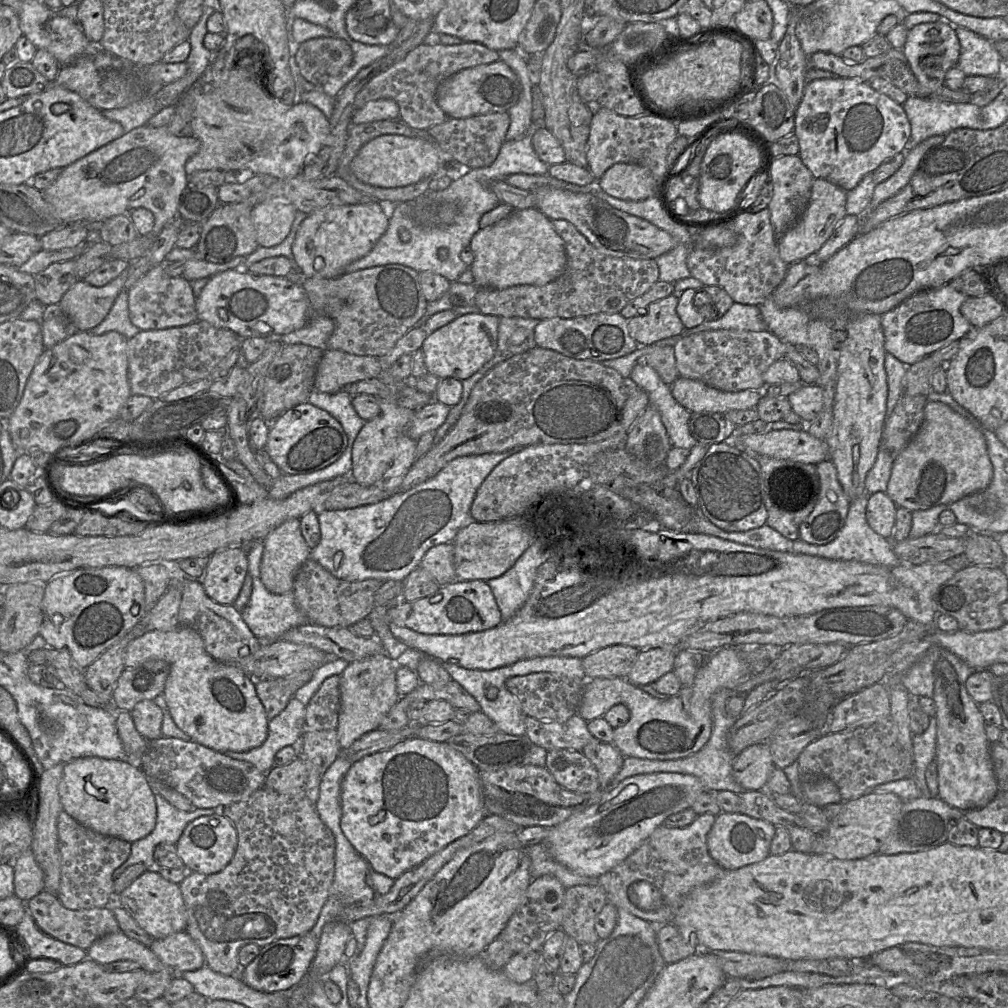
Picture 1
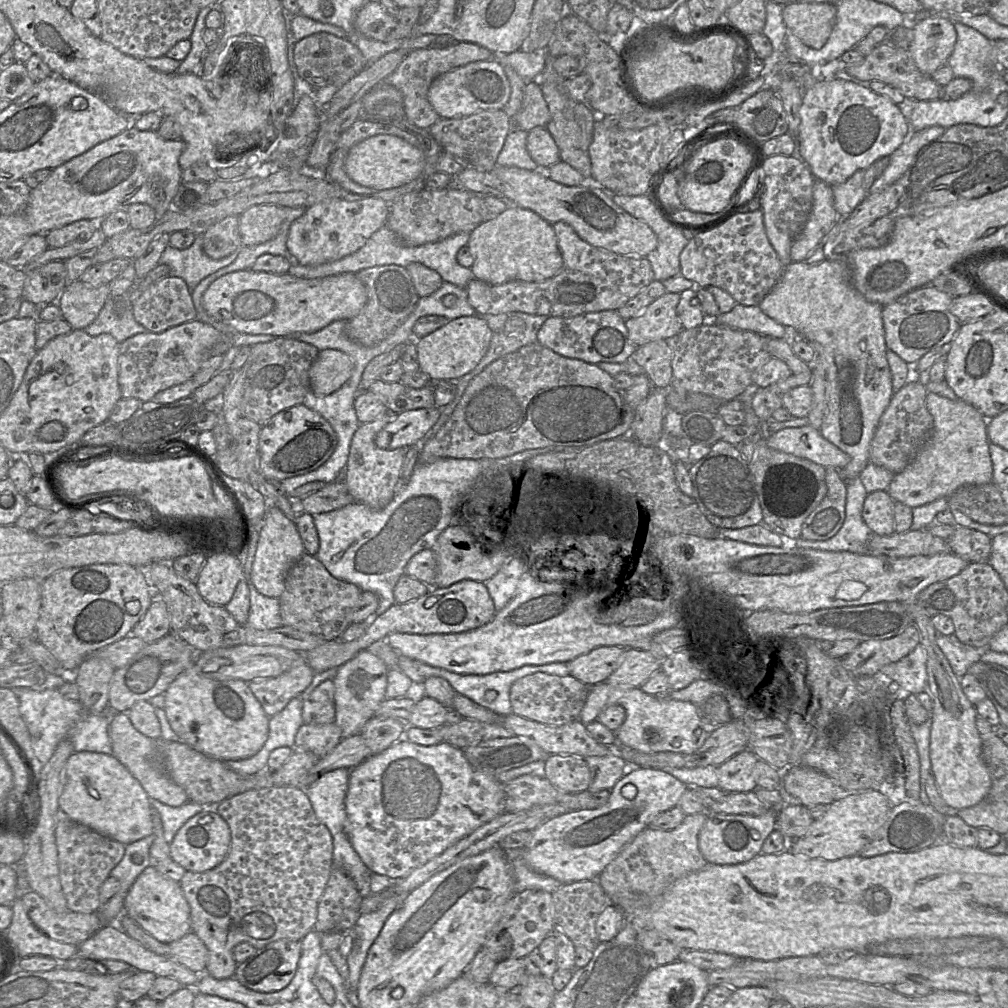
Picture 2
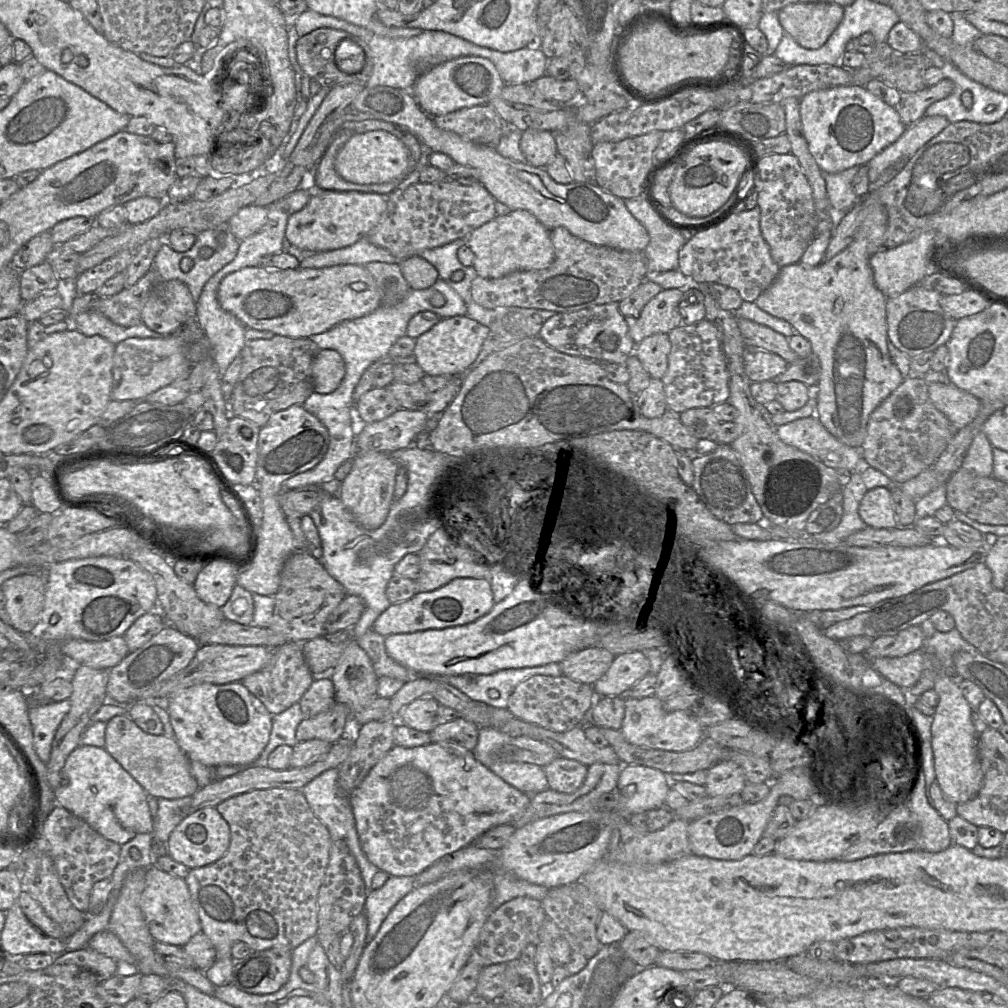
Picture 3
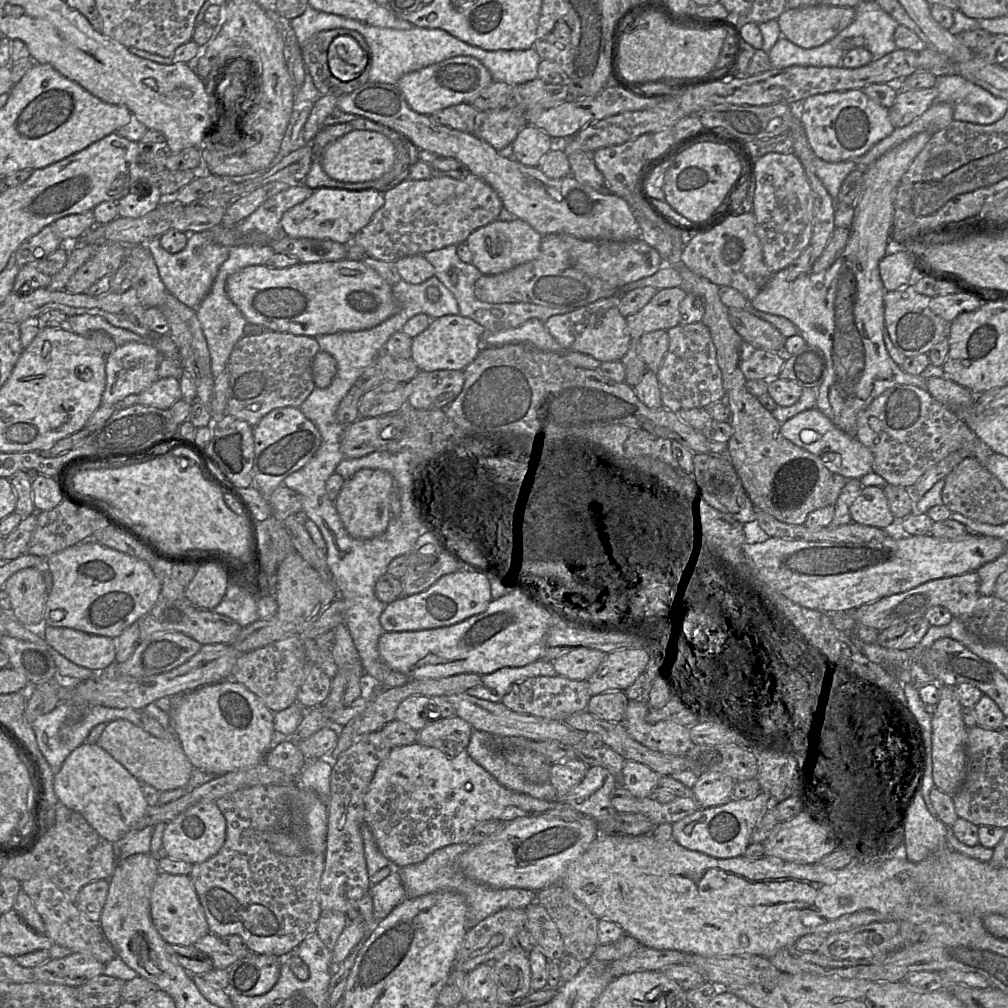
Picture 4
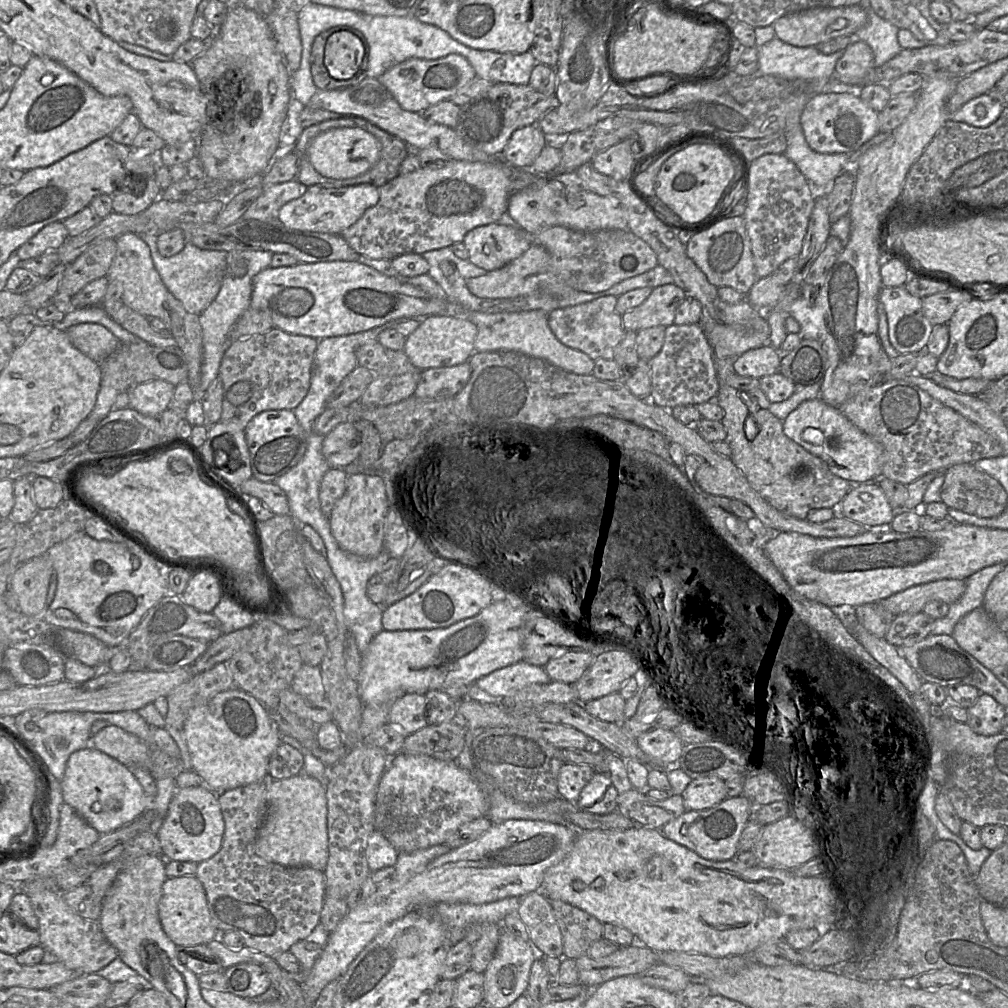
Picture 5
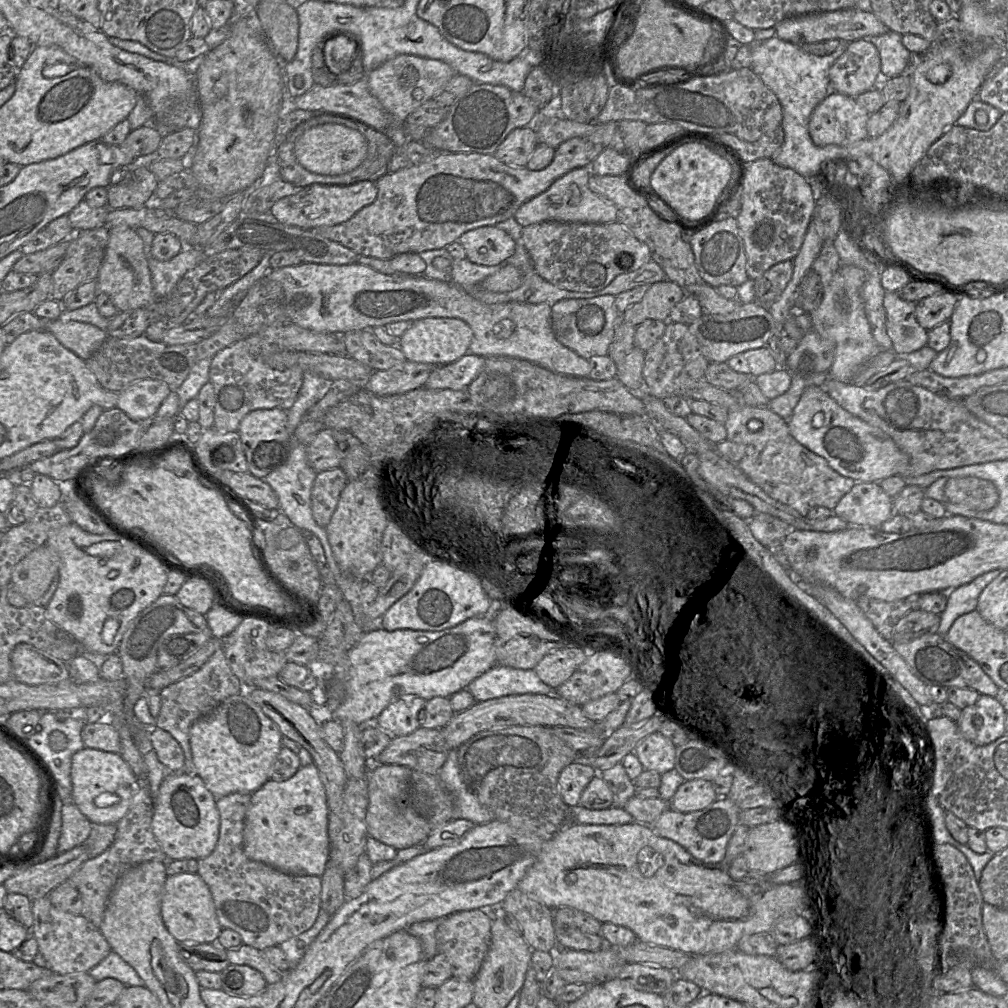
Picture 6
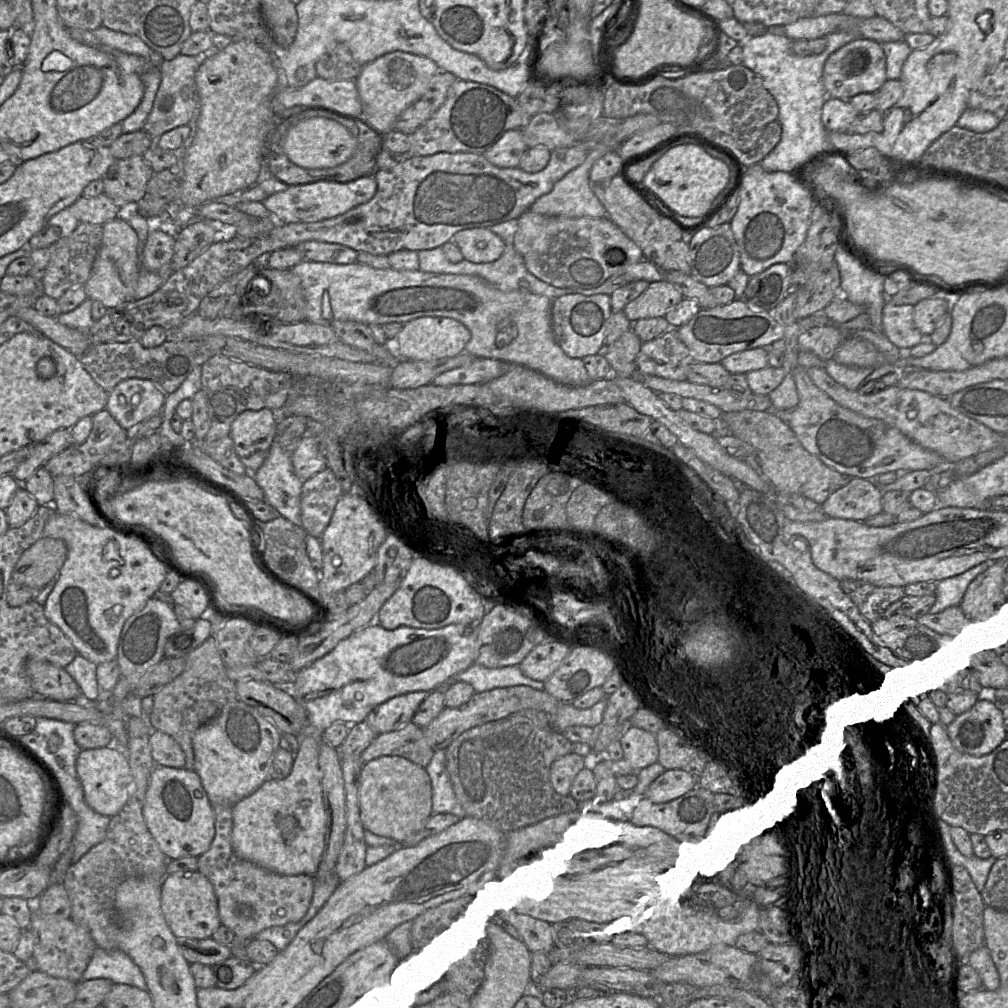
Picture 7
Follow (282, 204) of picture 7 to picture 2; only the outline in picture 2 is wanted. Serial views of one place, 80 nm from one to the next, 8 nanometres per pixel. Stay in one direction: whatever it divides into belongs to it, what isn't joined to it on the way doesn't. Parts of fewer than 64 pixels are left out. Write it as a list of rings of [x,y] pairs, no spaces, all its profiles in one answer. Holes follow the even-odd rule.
[[[344,195],[314,204],[290,226],[287,249],[305,266],[339,260],[360,249],[367,240],[386,224],[390,205],[371,196]]]

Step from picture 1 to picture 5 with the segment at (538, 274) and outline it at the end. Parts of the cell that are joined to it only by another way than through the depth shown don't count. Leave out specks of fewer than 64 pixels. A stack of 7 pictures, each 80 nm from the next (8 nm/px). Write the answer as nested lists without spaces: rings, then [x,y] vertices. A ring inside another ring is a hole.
[[[496,222],[469,231],[463,239],[463,244],[469,254],[468,261],[490,272],[500,269],[520,257],[531,247],[533,238],[522,228],[506,226]]]

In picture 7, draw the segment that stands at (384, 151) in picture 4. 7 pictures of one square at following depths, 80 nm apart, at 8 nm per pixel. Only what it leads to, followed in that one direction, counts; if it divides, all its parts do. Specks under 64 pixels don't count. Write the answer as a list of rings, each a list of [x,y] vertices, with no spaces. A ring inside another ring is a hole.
[[[313,115],[294,123],[288,129],[283,142],[283,152],[299,167],[323,169],[346,162],[355,152],[356,146],[356,138],[342,124],[323,115]]]

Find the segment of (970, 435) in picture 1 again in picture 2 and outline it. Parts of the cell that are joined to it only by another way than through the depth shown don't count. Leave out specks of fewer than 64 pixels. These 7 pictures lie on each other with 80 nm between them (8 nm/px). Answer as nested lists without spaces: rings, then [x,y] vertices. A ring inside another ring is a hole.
[[[927,393],[926,407],[933,417],[934,425],[928,441],[915,459],[899,474],[896,474],[887,490],[895,502],[911,508],[920,507],[940,498],[948,498],[965,485],[984,485],[992,483],[993,464],[990,455],[990,440],[986,419],[973,405],[958,399],[953,401],[935,393]]]

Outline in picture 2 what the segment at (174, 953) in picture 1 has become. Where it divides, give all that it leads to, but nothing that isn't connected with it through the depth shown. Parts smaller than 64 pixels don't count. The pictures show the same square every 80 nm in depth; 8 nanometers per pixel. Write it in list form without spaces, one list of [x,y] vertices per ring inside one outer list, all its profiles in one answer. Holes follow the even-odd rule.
[[[189,932],[181,939],[168,944],[168,957],[193,972],[203,974],[206,971],[208,950],[203,941]]]

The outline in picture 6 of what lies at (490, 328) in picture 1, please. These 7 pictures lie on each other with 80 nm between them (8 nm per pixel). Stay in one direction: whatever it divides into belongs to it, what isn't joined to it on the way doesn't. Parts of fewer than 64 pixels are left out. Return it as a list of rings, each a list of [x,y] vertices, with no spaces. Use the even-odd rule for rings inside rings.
[[[424,318],[412,322],[398,340],[405,359],[418,363],[446,365],[455,362],[469,352],[473,338],[471,327],[457,318]]]

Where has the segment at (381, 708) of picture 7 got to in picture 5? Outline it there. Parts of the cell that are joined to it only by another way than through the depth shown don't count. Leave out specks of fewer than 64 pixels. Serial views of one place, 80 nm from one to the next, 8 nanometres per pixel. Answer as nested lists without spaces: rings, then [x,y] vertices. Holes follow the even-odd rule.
[[[404,694],[392,704],[388,723],[395,725],[405,736],[414,734],[428,725],[425,709],[425,694]]]

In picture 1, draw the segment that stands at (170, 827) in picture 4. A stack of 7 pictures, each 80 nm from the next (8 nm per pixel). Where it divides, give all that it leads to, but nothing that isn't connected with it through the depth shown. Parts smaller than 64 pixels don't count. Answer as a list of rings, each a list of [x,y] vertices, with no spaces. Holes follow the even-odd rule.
[[[224,815],[201,816],[190,822],[175,844],[177,854],[187,872],[204,875],[218,873],[231,862],[238,845],[238,836],[232,822]]]

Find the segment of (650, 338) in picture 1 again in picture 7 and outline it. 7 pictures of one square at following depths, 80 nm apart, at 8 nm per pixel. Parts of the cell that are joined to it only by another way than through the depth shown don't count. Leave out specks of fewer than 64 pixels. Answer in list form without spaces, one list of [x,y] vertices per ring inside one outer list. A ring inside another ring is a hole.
[[[655,281],[638,298],[629,302],[623,312],[634,324],[640,319],[665,316],[683,299],[683,294],[672,283]]]

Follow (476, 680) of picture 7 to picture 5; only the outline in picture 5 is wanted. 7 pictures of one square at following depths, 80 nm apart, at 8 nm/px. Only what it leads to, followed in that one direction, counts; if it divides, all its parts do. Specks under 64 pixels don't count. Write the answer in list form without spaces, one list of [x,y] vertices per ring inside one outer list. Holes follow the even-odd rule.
[[[520,661],[477,680],[469,687],[464,699],[496,704],[499,703],[500,699],[509,697],[529,685],[549,682],[551,680],[544,667]]]

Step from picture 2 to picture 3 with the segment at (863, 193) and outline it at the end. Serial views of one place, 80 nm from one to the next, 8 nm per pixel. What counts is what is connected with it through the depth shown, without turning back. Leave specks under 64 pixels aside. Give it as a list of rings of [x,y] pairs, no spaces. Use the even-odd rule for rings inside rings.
[[[860,166],[848,168],[839,173],[823,173],[826,191],[834,214],[844,214],[858,201],[852,181]]]

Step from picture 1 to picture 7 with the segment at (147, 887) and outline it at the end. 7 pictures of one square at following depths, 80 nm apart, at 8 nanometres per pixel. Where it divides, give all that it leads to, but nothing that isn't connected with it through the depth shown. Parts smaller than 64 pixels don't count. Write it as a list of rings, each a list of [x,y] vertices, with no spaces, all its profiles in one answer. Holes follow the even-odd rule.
[[[199,871],[166,875],[162,881],[161,908],[166,923],[178,940],[212,938],[222,925],[213,885]]]

